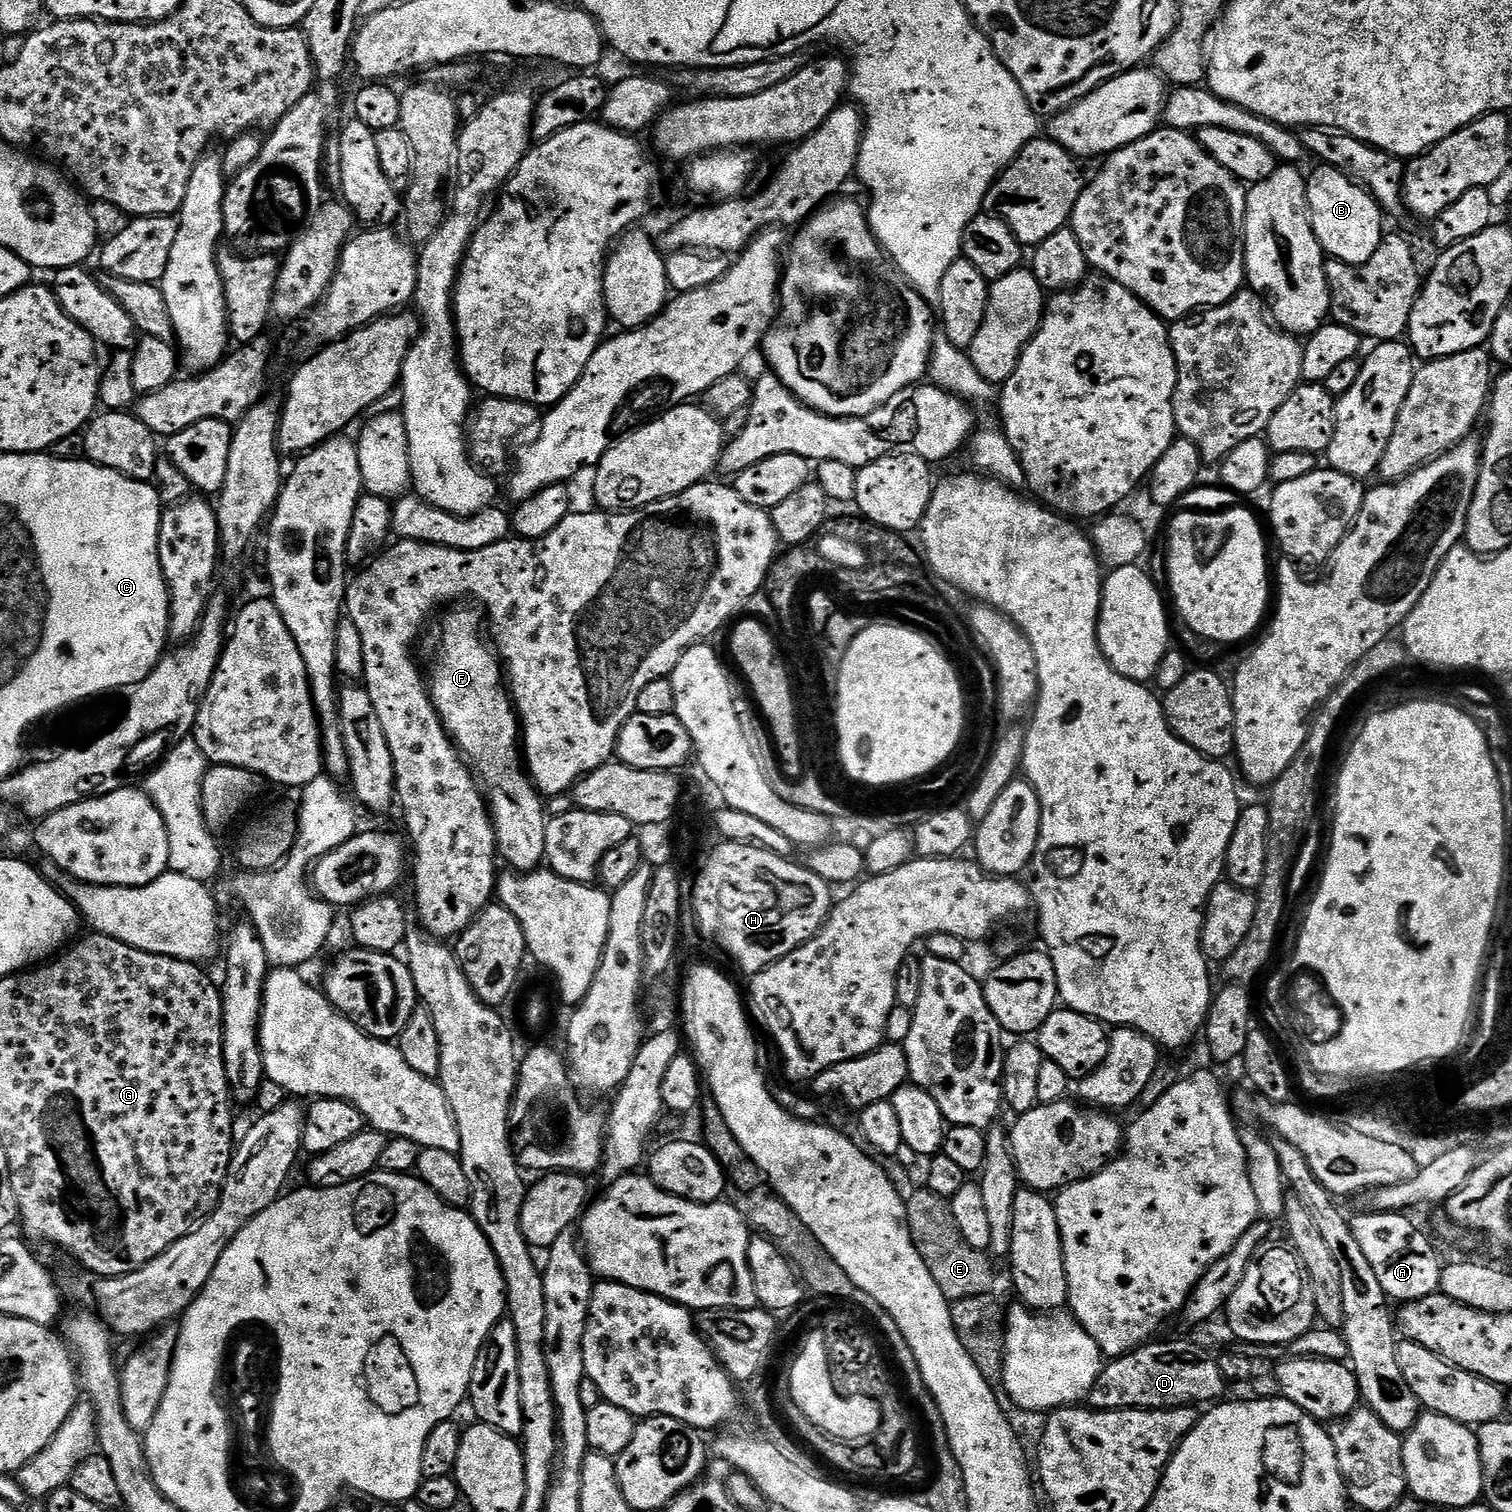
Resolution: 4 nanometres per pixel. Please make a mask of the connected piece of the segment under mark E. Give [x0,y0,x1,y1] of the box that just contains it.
[907,1190,996,1302]

